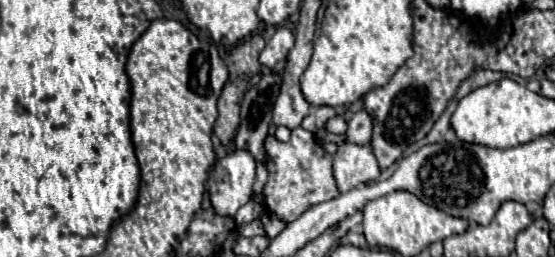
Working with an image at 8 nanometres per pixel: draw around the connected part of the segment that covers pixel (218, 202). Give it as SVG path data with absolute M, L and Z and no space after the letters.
M234 149L210 171L208 191L216 213L234 215L252 199L256 159L246 149Z

